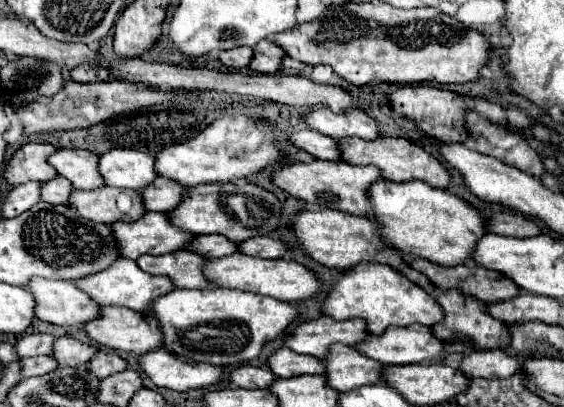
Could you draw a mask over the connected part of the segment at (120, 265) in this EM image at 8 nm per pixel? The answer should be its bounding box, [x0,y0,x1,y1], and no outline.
[75,259,175,313]

